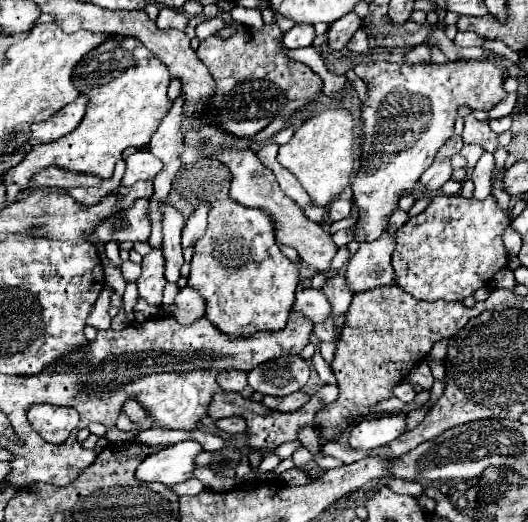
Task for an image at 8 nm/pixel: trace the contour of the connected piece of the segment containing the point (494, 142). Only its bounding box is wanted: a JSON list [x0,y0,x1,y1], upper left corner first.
[461,115,511,151]

